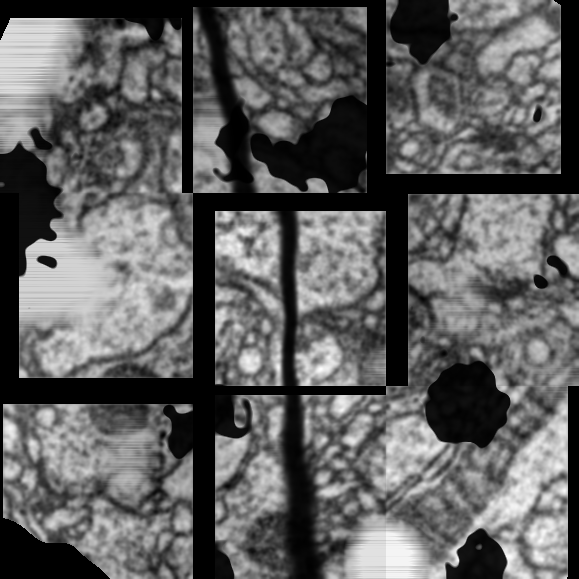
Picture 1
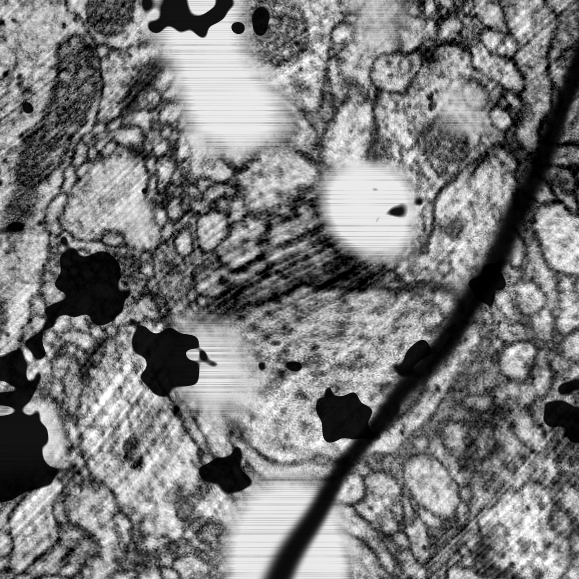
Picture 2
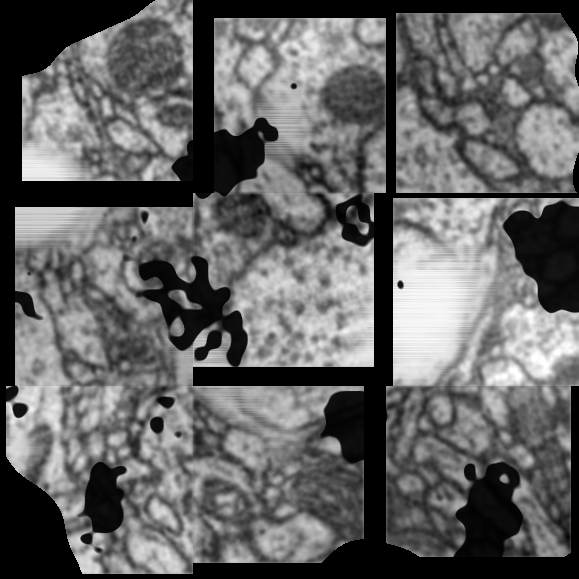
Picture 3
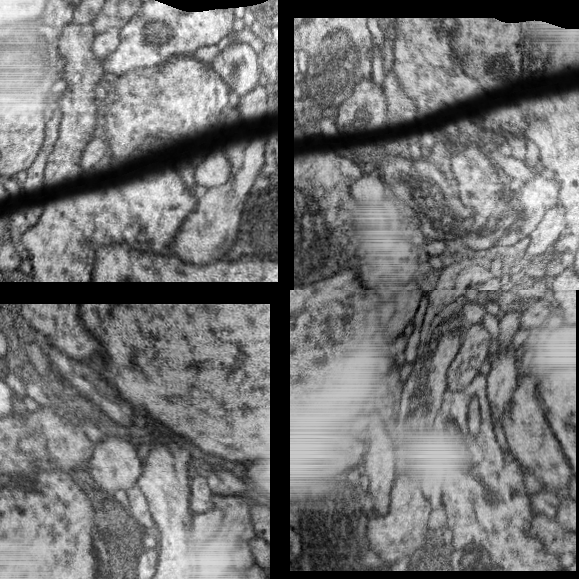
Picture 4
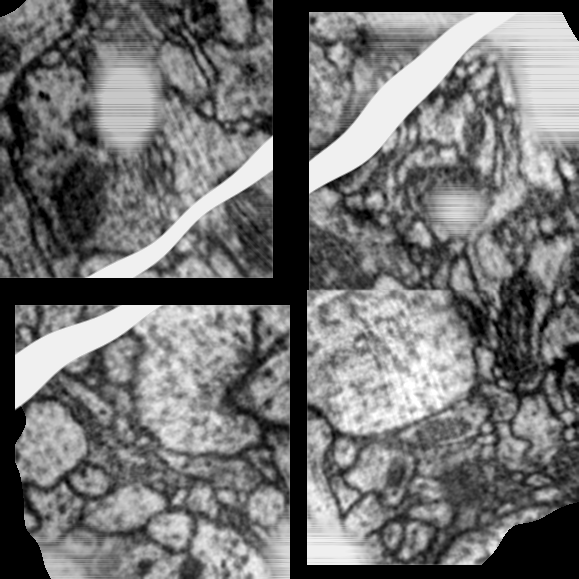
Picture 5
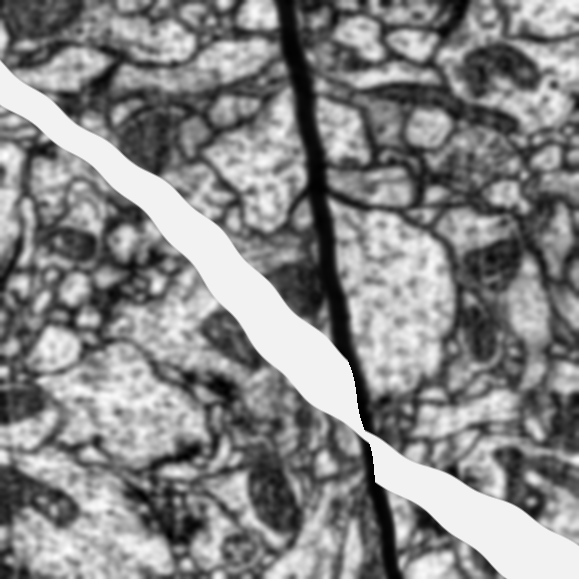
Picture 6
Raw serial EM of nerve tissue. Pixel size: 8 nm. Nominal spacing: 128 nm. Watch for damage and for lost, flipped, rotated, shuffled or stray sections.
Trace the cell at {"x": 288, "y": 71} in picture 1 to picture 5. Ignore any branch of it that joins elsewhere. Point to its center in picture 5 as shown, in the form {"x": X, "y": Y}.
{"x": 392, "y": 532}

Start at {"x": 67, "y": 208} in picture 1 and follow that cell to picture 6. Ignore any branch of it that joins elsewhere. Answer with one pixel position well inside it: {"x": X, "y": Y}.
{"x": 231, "y": 107}

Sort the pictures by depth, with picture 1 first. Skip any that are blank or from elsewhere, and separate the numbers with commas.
1, 2, 3, 4, 5, 6

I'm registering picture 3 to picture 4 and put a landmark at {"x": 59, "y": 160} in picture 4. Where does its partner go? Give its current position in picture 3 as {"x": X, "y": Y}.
{"x": 444, "y": 76}

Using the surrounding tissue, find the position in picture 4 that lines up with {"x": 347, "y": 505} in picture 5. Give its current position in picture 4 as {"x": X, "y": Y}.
{"x": 207, "y": 515}

